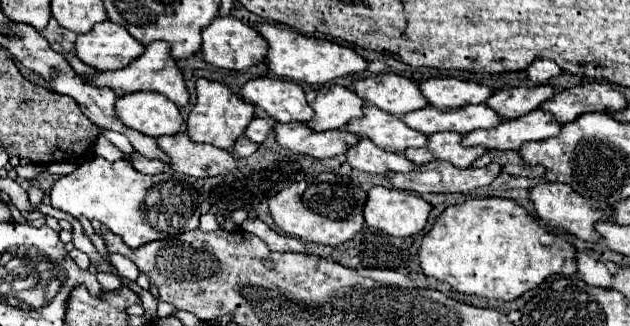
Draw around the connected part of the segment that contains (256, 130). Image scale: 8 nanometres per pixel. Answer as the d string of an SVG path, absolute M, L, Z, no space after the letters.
M265 116L265 118L255 118L255 120L247 126L245 136L261 144L273 128L275 128L275 120L273 120L271 116Z

